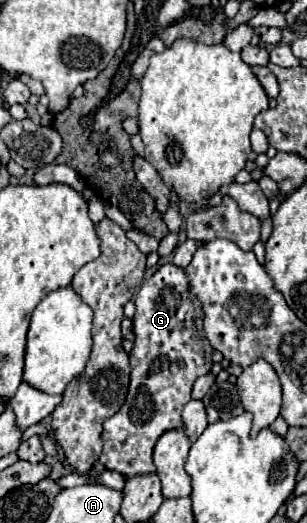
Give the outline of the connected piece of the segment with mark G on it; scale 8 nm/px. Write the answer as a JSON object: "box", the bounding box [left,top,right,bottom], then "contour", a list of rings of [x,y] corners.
{"box":[100,263,212,479],"contour":[[[172,263],[162,265],[150,279],[146,279],[136,293],[136,315],[134,323],[134,347],[130,351],[130,385],[124,405],[116,415],[104,421],[102,441],[104,449],[100,455],[100,463],[106,469],[122,473],[126,479],[138,473],[154,473],[156,467],[152,463],[152,449],[158,437],[168,429],[182,427],[182,409],[192,399],[192,385],[200,375],[210,373],[212,369],[212,353],[208,349],[204,337],[204,313],[200,309],[200,301],[192,297],[188,289],[188,275],[182,267]]]}

